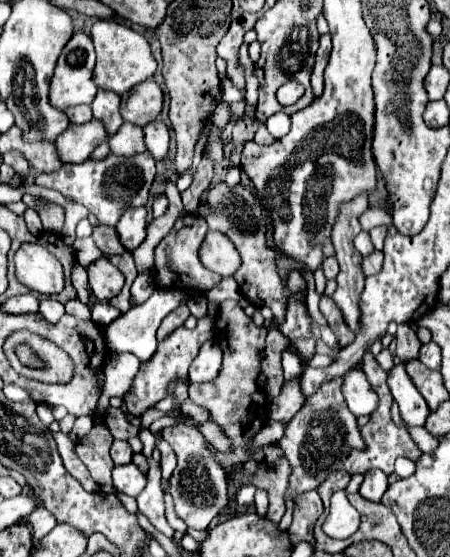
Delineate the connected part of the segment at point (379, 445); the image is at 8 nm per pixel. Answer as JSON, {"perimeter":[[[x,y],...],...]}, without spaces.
{"perimeter":[[[370,352],[364,356],[362,368],[364,368],[364,374],[368,376],[368,382],[372,384],[372,388],[374,388],[376,394],[380,396],[380,404],[378,404],[376,412],[372,414],[370,422],[362,428],[362,438],[364,438],[364,442],[366,442],[366,448],[364,448],[364,450],[354,450],[354,452],[350,452],[350,456],[348,456],[346,462],[344,462],[344,470],[350,472],[350,474],[366,474],[366,472],[372,470],[372,468],[380,468],[380,470],[384,470],[384,472],[390,476],[390,474],[394,472],[394,462],[396,462],[398,456],[406,456],[406,458],[410,458],[410,460],[418,460],[418,458],[422,456],[422,452],[420,452],[420,448],[416,446],[416,442],[410,438],[408,430],[406,430],[406,428],[398,428],[398,426],[392,422],[392,418],[390,418],[392,394],[390,394],[388,384],[386,384],[388,374],[378,366],[376,358],[374,358]]]}

